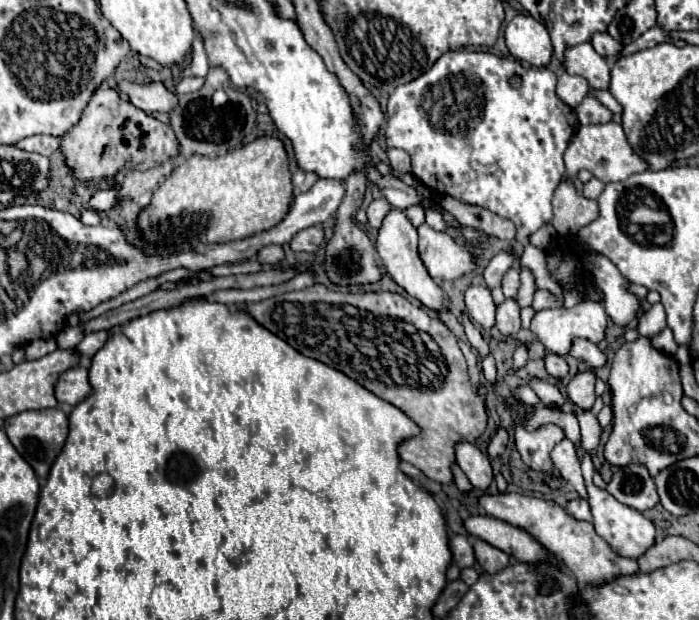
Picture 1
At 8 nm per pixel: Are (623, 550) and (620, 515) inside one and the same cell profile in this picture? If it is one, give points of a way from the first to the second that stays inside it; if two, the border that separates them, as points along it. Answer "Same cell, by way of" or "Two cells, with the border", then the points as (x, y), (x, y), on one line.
Same cell, by way of (622, 533)

